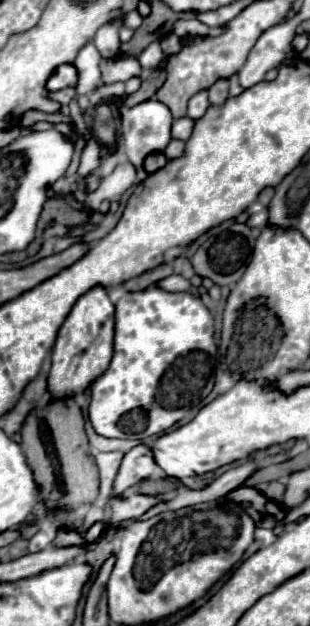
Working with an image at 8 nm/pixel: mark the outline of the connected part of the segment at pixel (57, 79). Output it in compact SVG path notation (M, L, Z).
M62 64L50 76L50 80L46 84L46 90L48 92L56 92L56 90L62 90L62 88L74 86L74 84L76 84L76 68L74 68L74 64Z

